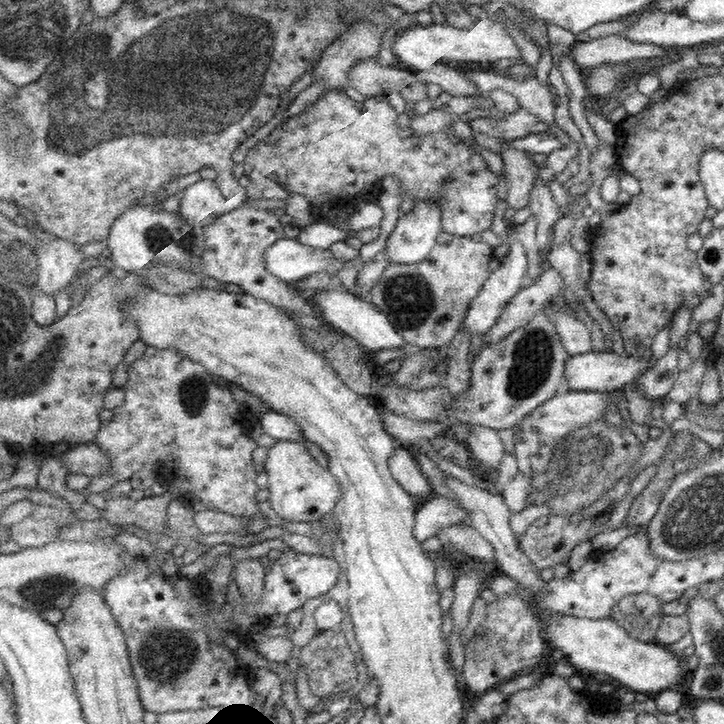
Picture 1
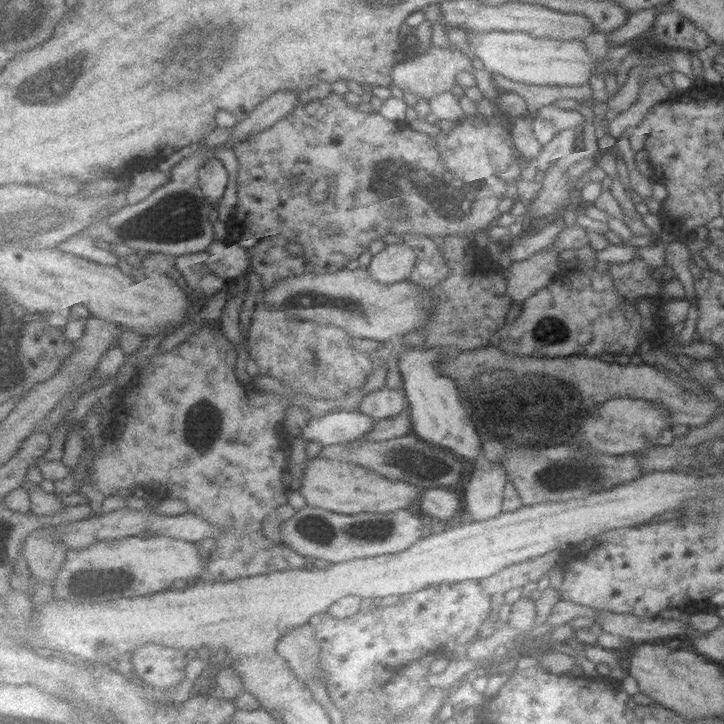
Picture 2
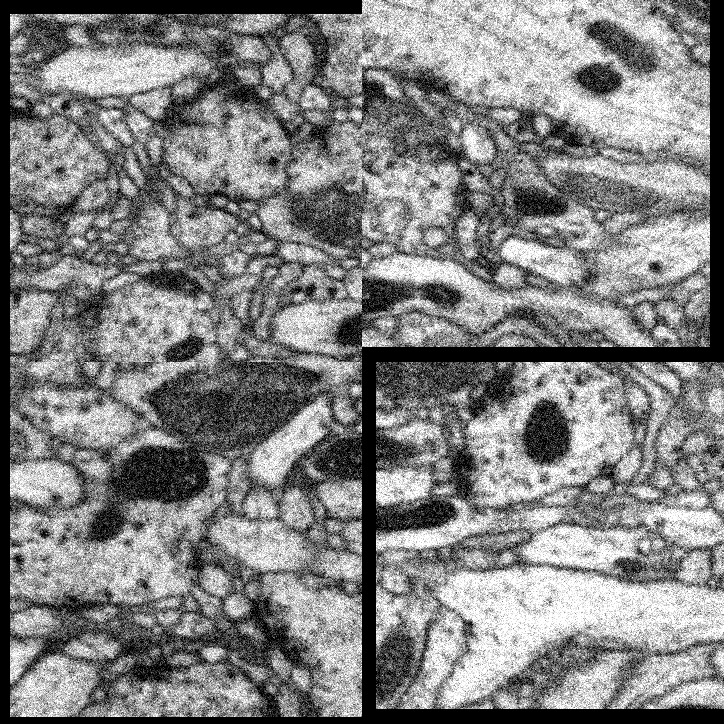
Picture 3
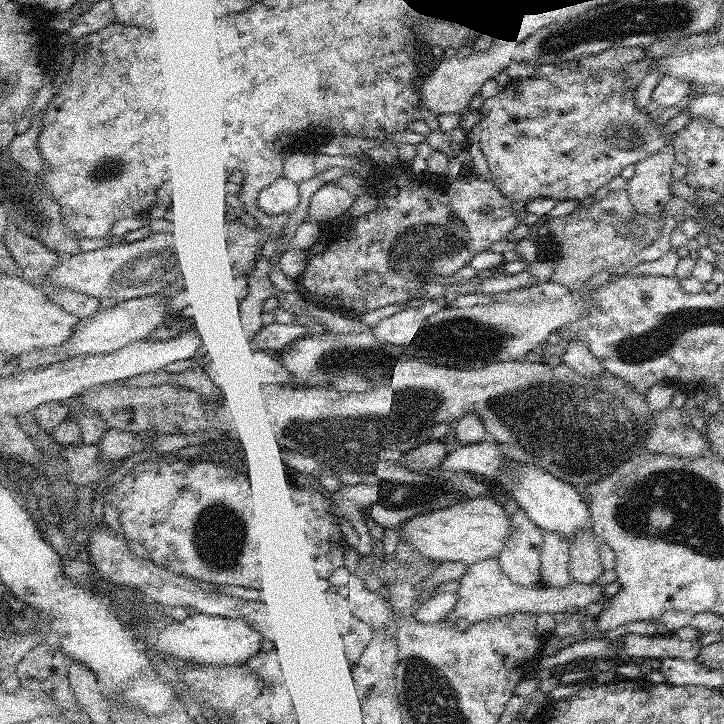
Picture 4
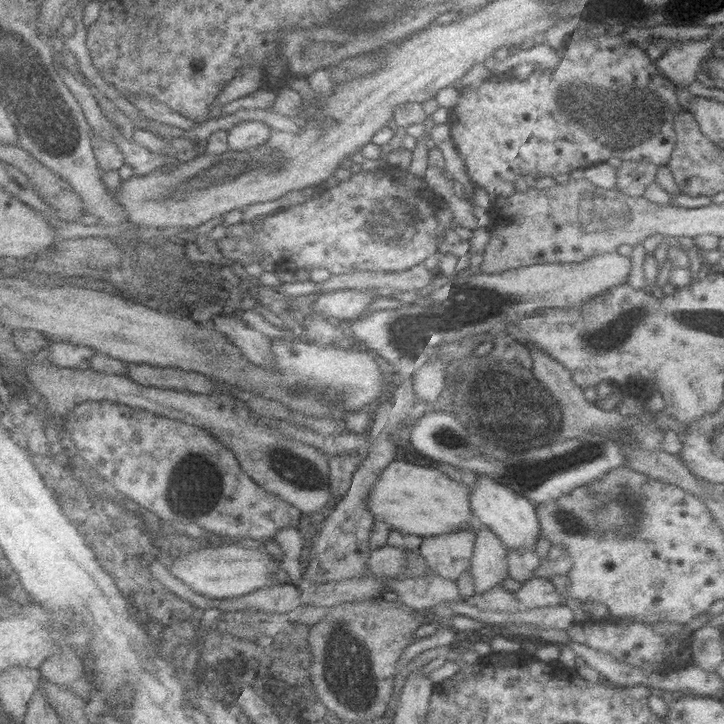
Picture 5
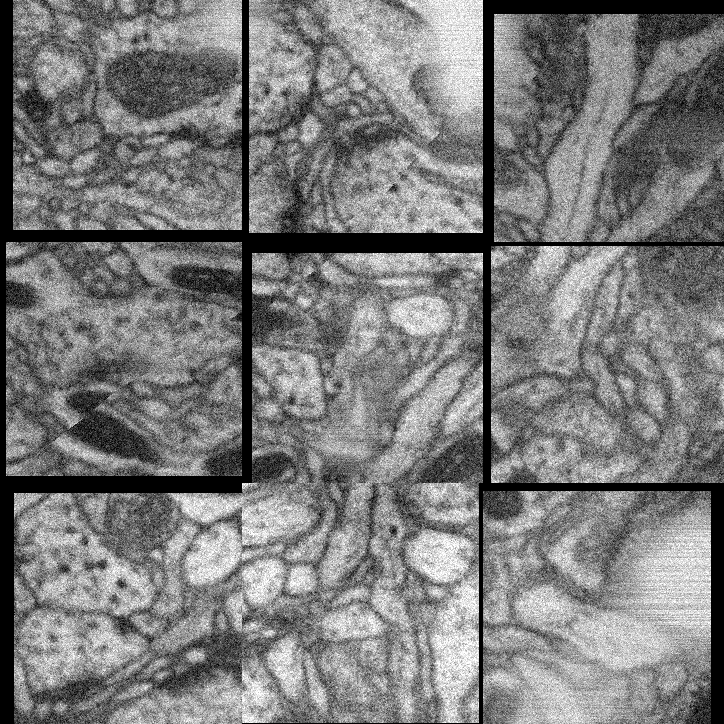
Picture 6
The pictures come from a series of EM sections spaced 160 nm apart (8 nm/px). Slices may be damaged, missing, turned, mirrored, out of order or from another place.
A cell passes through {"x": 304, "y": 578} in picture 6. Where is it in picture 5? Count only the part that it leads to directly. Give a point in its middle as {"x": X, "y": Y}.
{"x": 386, "y": 562}

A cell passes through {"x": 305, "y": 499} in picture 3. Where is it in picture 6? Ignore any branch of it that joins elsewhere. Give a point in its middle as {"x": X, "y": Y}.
{"x": 261, "y": 579}

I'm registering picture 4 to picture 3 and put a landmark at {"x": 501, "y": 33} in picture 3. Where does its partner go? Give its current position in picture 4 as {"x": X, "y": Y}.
{"x": 250, "y": 110}

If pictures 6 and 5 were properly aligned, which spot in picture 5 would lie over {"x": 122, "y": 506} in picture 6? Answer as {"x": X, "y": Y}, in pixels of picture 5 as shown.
{"x": 616, "y": 495}

